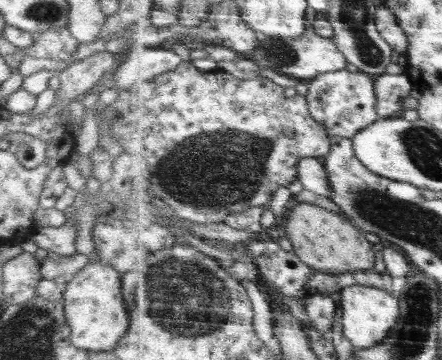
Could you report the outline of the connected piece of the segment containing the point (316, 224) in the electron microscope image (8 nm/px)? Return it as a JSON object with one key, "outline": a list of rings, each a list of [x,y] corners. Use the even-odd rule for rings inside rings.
{"outline":[[[299,203],[288,213],[290,217],[285,220],[286,232],[301,261],[329,274],[355,274],[375,268],[377,256],[373,242],[369,242],[366,232],[353,225],[344,215],[310,203]]]}

